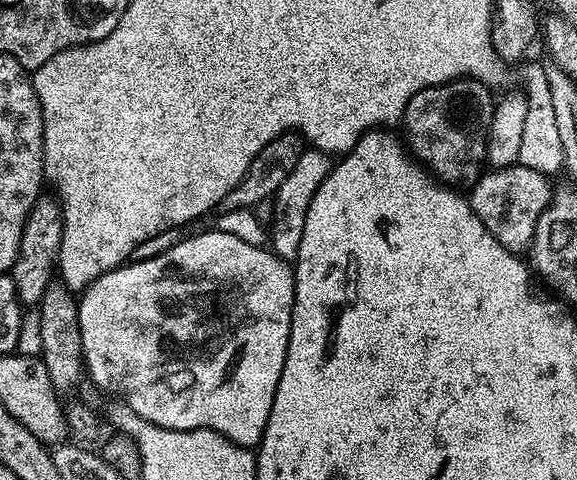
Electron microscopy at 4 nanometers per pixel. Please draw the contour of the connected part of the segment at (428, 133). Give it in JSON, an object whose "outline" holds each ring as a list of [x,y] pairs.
{"outline":[[[460,77],[457,81],[449,81],[436,87],[428,87],[416,95],[406,105],[406,113],[402,116],[401,124],[406,125],[404,144],[415,161],[423,166],[442,165],[441,180],[447,186],[457,186],[457,181],[465,187],[472,187],[482,176],[486,165],[486,140],[492,123],[495,94],[490,94],[489,84],[475,81],[469,77]]]}

